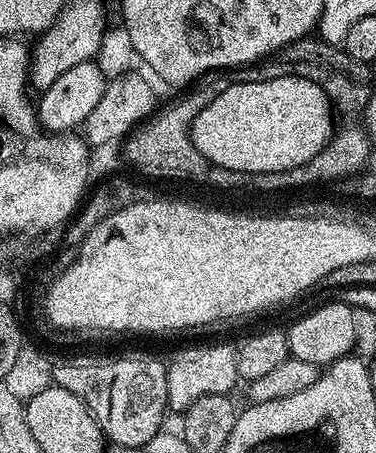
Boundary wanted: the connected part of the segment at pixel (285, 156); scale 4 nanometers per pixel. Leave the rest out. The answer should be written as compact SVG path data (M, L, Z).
M297 72L274 80L264 80L261 77L255 82L234 80L196 116L191 124L190 140L209 165L250 174L284 172L285 169L306 164L326 145L330 114L332 115L331 102L326 98L325 91L316 83L301 79Z

